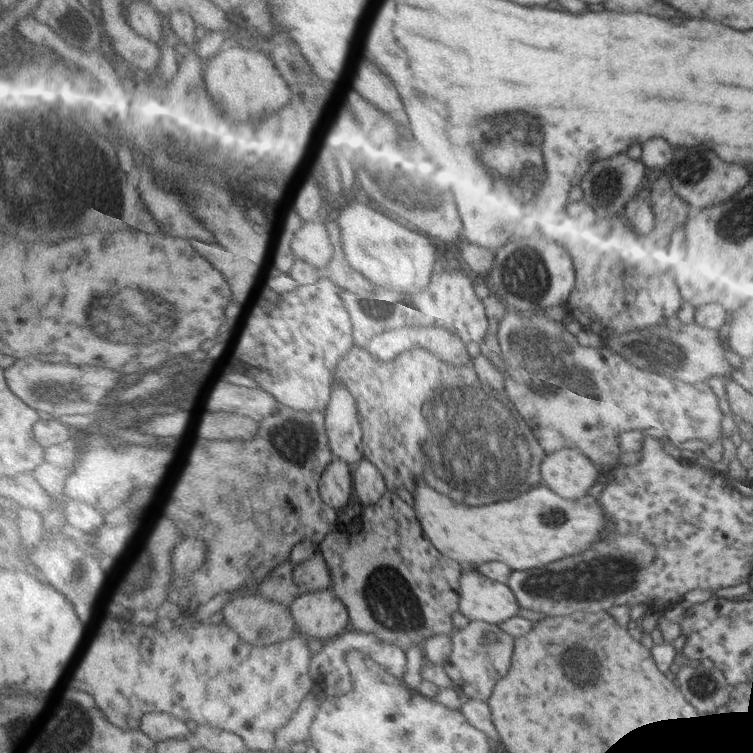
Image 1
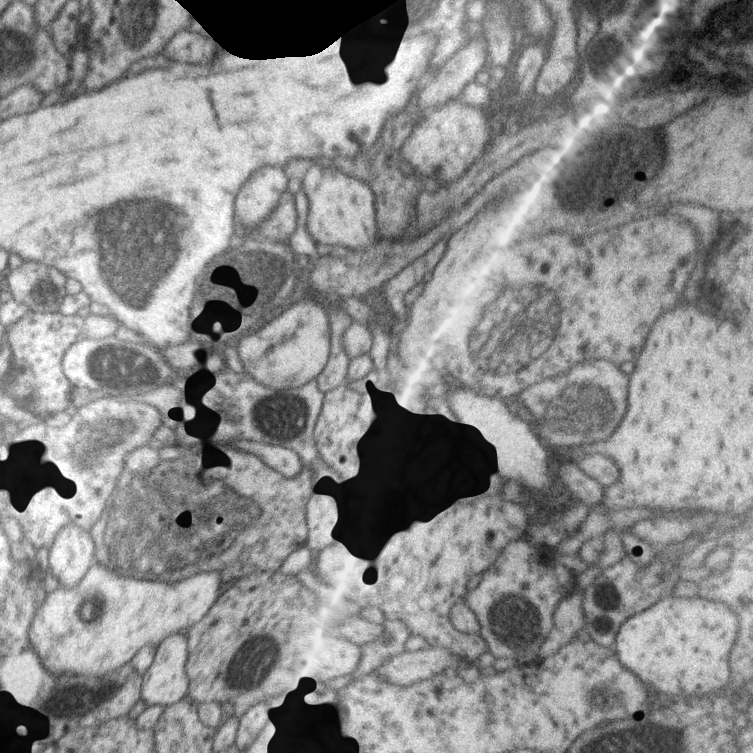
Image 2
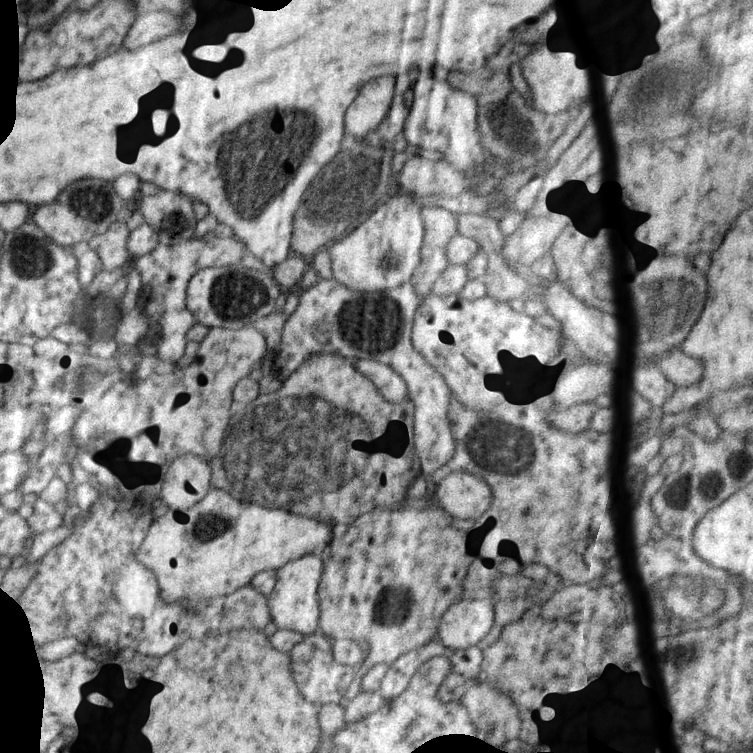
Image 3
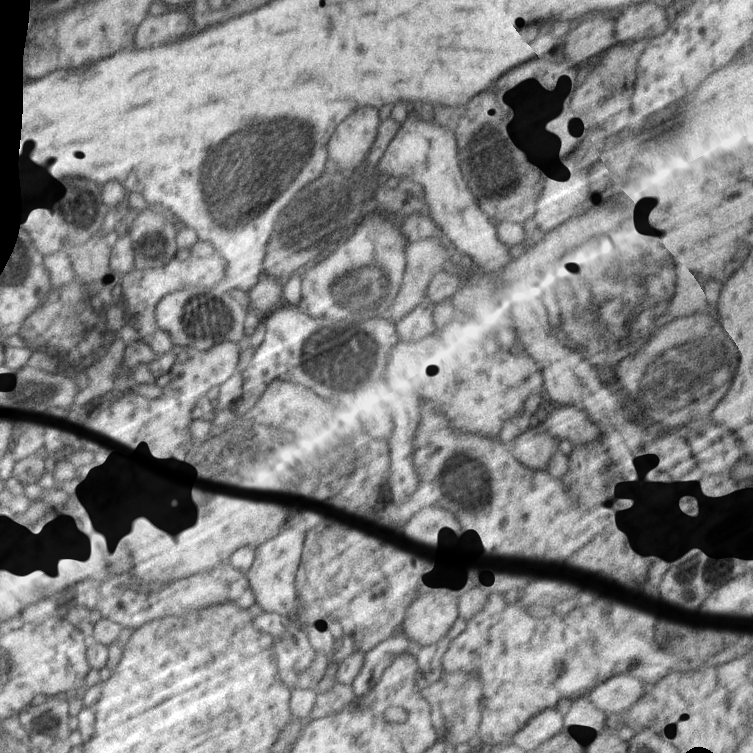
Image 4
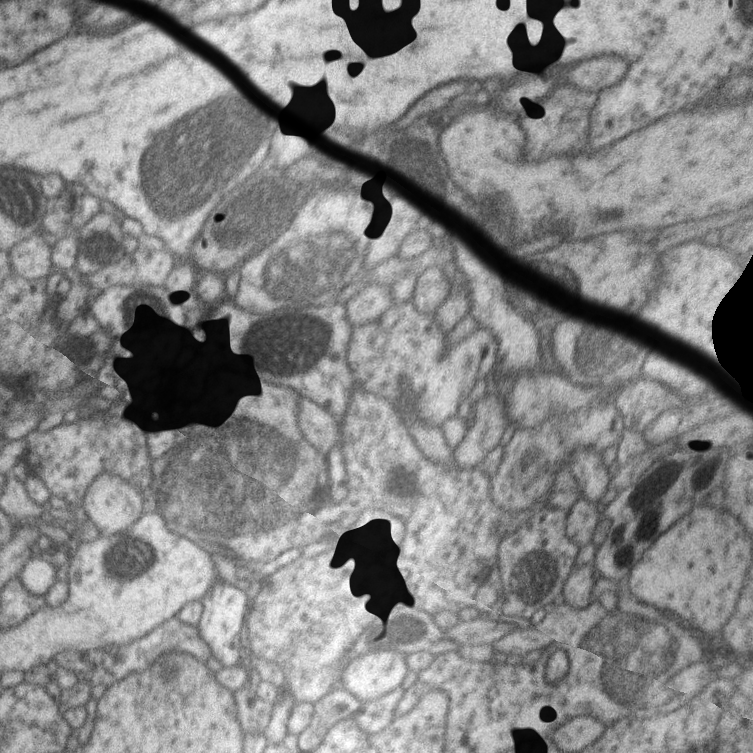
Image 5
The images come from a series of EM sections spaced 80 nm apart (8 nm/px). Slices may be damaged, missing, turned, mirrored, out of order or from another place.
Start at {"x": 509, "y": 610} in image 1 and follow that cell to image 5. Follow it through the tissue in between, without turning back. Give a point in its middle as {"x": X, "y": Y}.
{"x": 226, "y": 610}

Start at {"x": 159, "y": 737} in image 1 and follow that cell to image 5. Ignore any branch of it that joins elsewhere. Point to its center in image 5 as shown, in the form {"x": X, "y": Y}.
{"x": 572, "y": 738}

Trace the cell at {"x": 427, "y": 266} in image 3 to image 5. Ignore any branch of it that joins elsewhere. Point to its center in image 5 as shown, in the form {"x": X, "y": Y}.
{"x": 399, "y": 220}

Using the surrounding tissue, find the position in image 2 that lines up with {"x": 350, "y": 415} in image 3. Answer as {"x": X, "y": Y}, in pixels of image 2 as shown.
{"x": 247, "y": 495}

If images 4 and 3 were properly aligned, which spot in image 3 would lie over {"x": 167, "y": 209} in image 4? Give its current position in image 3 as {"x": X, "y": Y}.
{"x": 181, "y": 195}

